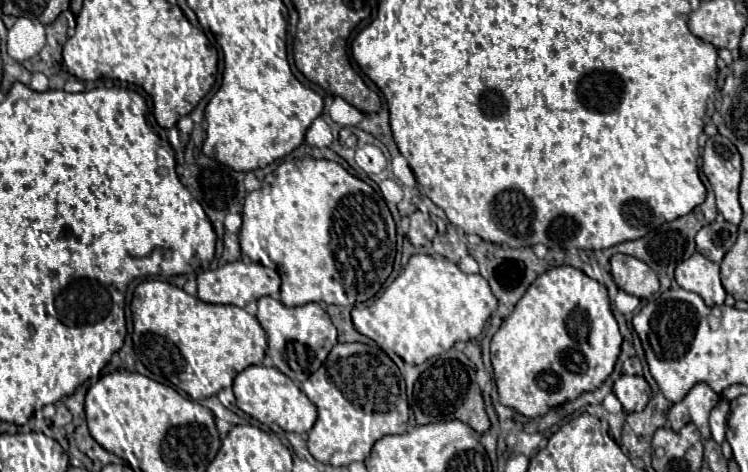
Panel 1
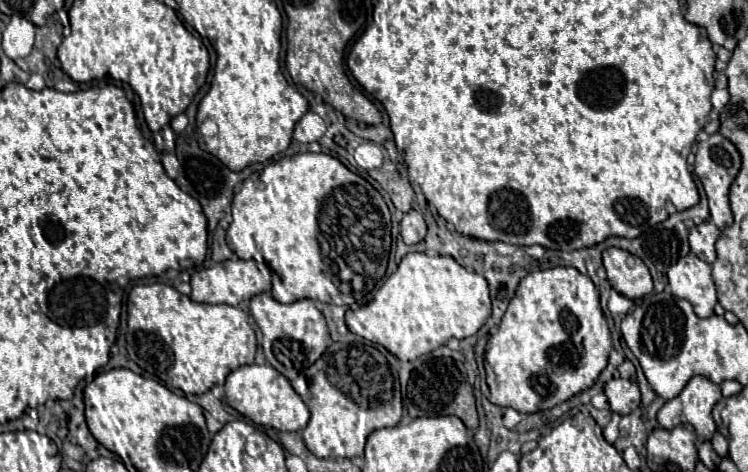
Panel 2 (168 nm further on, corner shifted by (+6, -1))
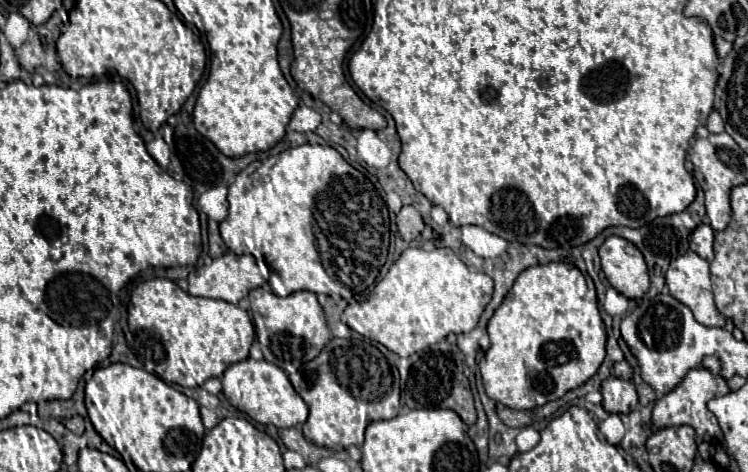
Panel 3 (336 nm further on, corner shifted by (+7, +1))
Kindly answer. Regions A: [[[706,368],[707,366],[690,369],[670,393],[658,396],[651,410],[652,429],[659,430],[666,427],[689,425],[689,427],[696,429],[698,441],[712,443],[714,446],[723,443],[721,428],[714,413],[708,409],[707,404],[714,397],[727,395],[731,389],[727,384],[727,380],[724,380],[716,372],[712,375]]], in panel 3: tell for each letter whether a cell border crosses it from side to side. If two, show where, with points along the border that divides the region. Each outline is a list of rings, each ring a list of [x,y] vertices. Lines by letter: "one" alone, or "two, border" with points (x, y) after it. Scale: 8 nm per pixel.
A: one

